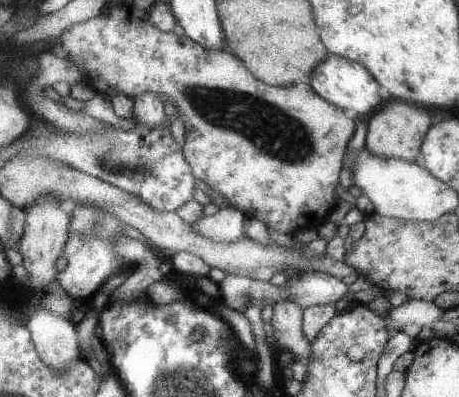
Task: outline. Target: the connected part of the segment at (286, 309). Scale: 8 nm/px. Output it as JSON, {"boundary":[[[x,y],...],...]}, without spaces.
{"boundary":[[[280,302],[274,307],[272,325],[279,347],[289,349],[295,355],[311,361],[314,357],[312,344],[303,332],[305,308],[294,302]]]}

